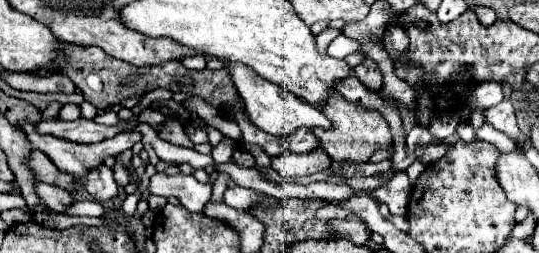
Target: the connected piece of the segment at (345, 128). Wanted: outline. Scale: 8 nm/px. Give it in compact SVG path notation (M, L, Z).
M331 91L329 103L325 105L323 113L333 123L333 129L331 131L313 129L313 133L333 161L351 161L351 163L359 165L359 163L369 163L373 153L377 153L377 151L387 151L387 153L395 151L391 133L389 133L389 125L377 111L369 111L361 105L355 105L355 103L343 99L337 91Z

